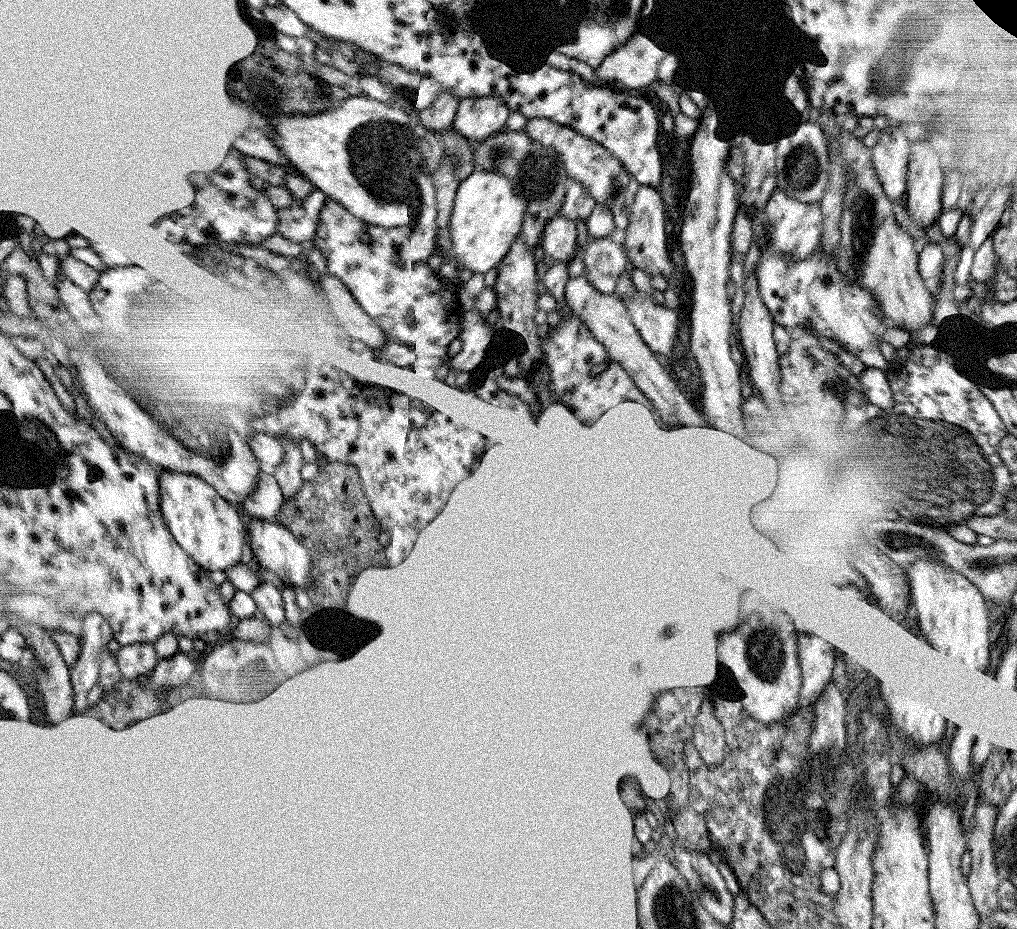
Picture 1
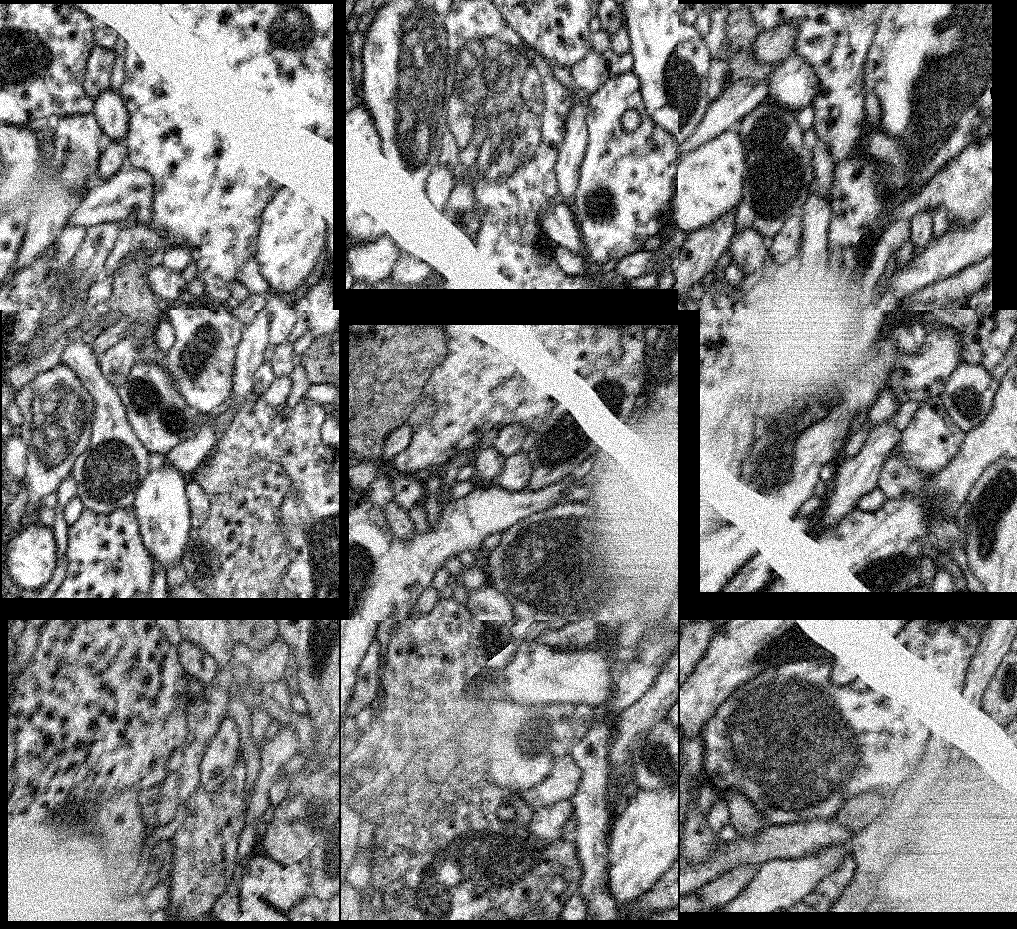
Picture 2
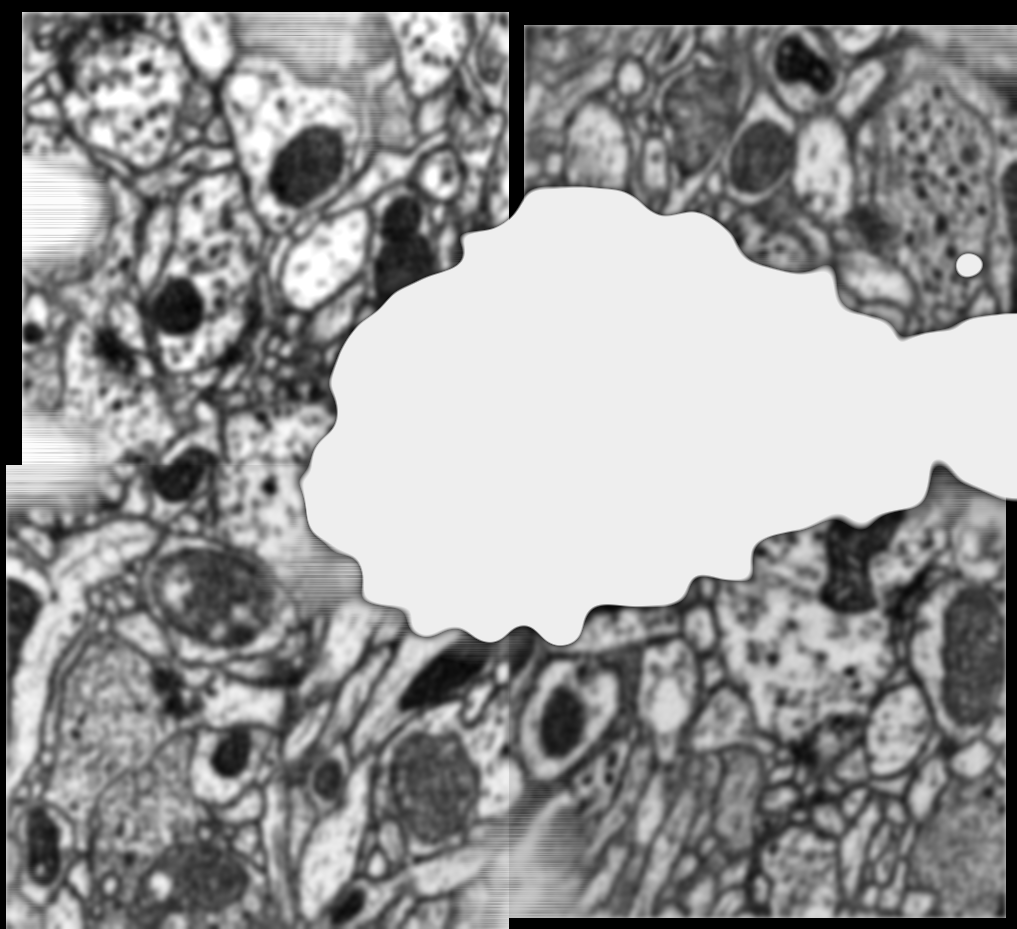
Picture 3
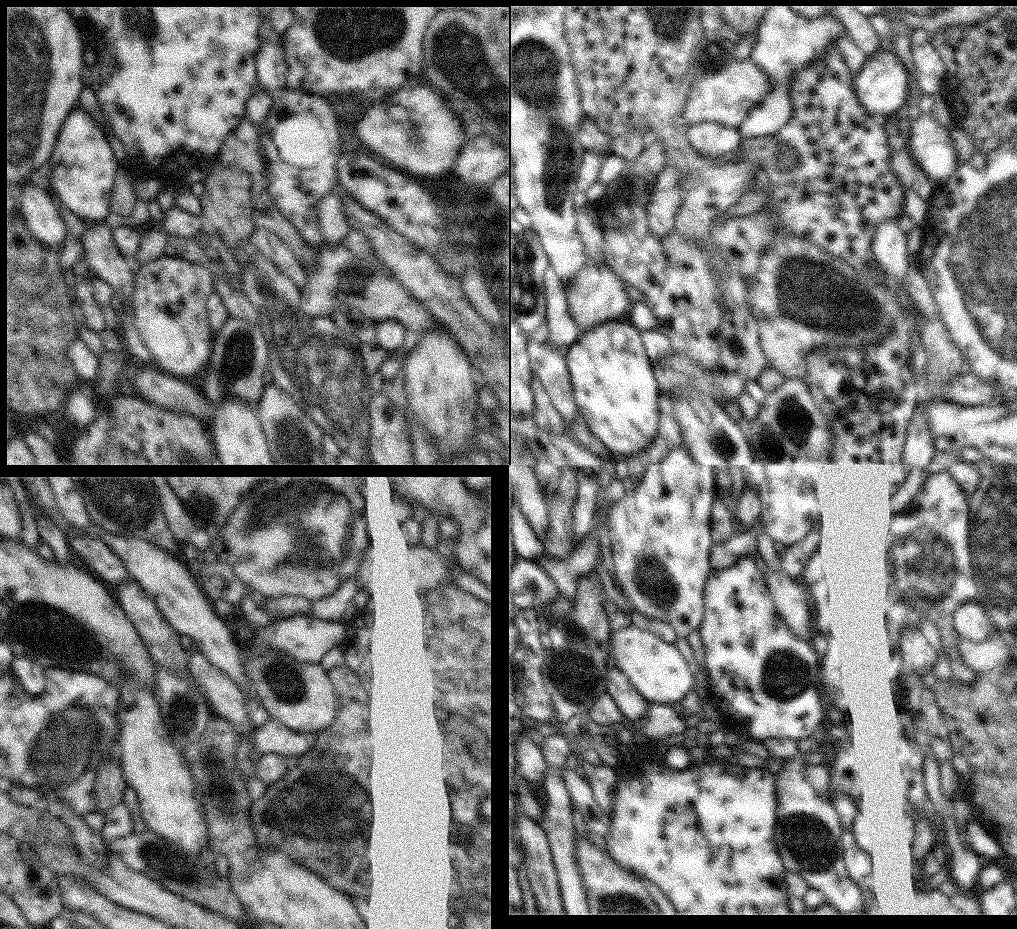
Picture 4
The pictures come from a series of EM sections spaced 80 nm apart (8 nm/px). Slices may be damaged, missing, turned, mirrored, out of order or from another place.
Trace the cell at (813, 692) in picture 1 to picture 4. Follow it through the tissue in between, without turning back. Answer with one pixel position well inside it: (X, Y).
(271, 738)

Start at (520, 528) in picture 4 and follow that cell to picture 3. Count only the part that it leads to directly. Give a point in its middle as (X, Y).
(385, 168)

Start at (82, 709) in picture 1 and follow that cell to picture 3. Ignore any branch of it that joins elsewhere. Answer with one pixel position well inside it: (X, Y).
(724, 720)

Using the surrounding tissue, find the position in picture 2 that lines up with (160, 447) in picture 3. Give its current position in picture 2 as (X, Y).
(543, 402)

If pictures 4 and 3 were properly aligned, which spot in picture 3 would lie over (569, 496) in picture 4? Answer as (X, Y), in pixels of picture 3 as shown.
(402, 86)

